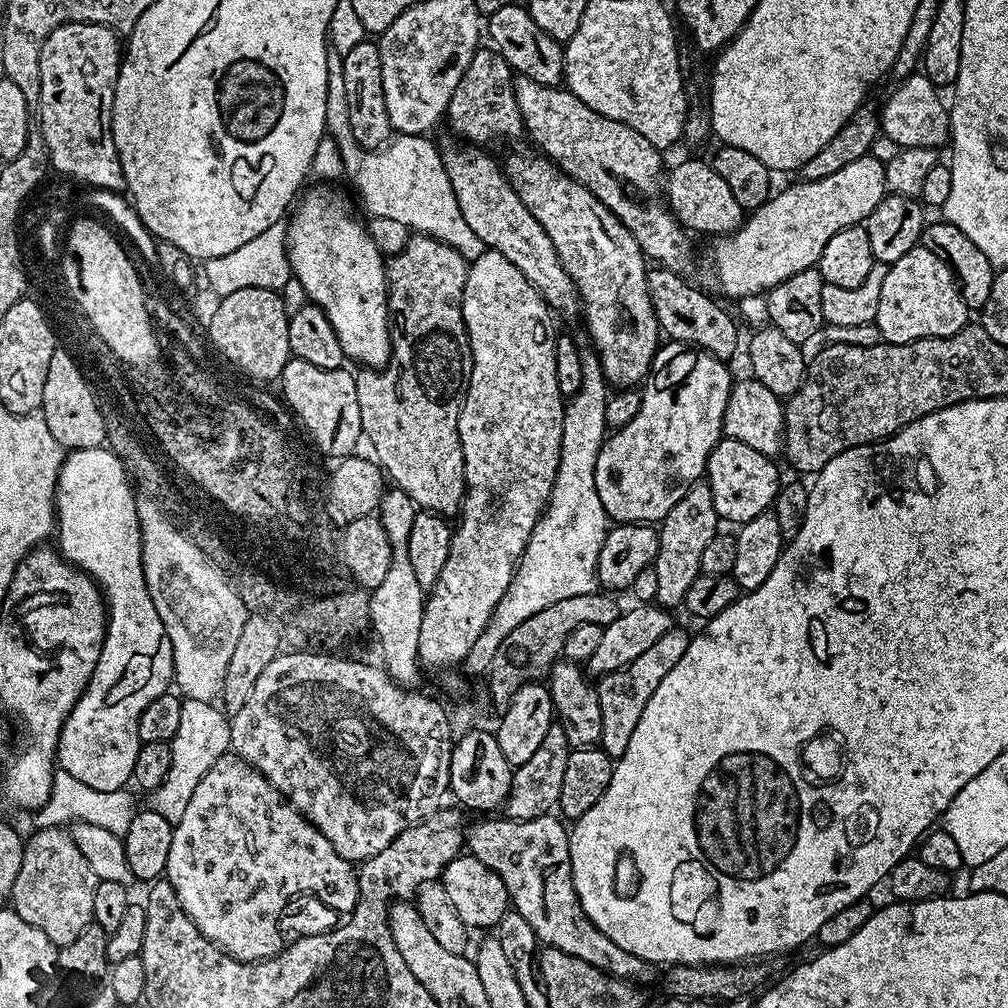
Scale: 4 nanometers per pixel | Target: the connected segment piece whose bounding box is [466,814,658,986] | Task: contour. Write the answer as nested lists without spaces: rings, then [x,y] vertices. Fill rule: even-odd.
[[[552,814],[539,816],[533,820],[492,819],[496,818],[481,819],[484,821],[473,832],[471,829],[466,840],[467,851],[476,856],[478,862],[490,866],[490,870],[494,870],[498,878],[502,878],[511,907],[518,914],[522,914],[526,922],[530,922],[530,930],[534,930],[541,945],[557,948],[574,958],[582,958],[582,962],[590,962],[590,966],[619,980],[630,980],[637,986],[650,983],[655,978],[656,972],[658,976],[657,965],[638,958],[638,954],[630,954],[630,950],[622,950],[618,942],[610,942],[610,938],[606,938],[606,934],[602,934],[602,930],[598,930],[598,926],[594,926],[594,922],[590,922],[590,918],[582,910],[580,899],[574,890],[574,878],[570,866],[569,829],[563,819]]]

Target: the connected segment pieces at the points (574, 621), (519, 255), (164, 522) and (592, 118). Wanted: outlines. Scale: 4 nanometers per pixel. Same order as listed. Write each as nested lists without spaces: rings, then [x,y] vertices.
[[[597,590],[554,602],[521,622],[502,640],[486,673],[488,692],[497,717],[504,716],[509,709],[510,698],[518,689],[547,679],[553,665],[563,655],[565,640],[570,636],[571,631],[582,625],[604,627],[620,616],[621,605],[618,606],[610,596],[613,595]]]
[[[467,142],[455,143],[443,145],[440,148],[440,157],[446,166],[450,186],[454,186],[454,198],[458,198],[458,210],[462,210],[462,218],[466,218],[470,230],[474,230],[474,234],[478,234],[478,238],[482,238],[485,249],[510,258],[510,262],[514,262],[514,266],[518,266],[518,270],[522,270],[522,274],[526,274],[528,281],[540,291],[540,297],[547,302],[553,313],[565,312],[566,315],[572,316],[576,312],[577,315],[582,308],[580,291],[570,278],[570,274],[566,274],[566,270],[554,250],[554,242],[550,242],[550,234],[546,234],[546,230],[542,230],[542,226],[538,226],[538,218],[534,218],[534,214],[530,214],[530,210],[526,210],[526,206],[522,206],[522,198],[518,198],[518,194],[513,190],[512,183],[505,176],[503,167],[499,163],[495,164],[484,153],[487,151],[483,147]]]
[[[141,499],[137,503],[136,513],[140,516],[140,553],[144,563],[144,581],[154,602],[154,610],[158,610],[158,618],[162,618],[162,626],[166,626],[166,634],[170,638],[175,687],[181,697],[189,700],[215,701],[221,695],[226,666],[230,666],[230,657],[234,655],[234,646],[238,646],[238,638],[242,638],[242,626],[246,626],[250,611],[225,571],[173,523],[155,500]]]
[[[522,75],[515,77],[516,97],[518,108],[524,115],[524,131],[527,139],[537,144],[539,151],[547,156],[570,178],[577,180],[598,202],[605,204],[616,217],[634,234],[638,246],[644,251],[649,261],[655,262],[661,268],[668,268],[671,272],[688,274],[692,268],[692,240],[684,225],[676,221],[676,216],[668,207],[665,189],[662,187],[662,173],[664,164],[660,161],[661,149],[655,148],[638,130],[630,130],[622,122],[614,122],[614,118],[606,118],[598,114],[598,110],[590,110],[586,102],[582,102],[573,92],[564,86],[539,84]]]

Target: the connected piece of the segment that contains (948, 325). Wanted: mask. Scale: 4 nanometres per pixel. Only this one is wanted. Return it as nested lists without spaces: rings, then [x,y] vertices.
[[[917,246],[888,265],[874,325],[875,331],[880,331],[879,339],[883,343],[909,344],[922,338],[949,336],[962,330],[969,320],[970,309],[960,297],[956,277],[942,258]]]

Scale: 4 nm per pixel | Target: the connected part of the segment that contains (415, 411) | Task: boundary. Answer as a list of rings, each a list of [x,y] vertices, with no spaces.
[[[417,235],[415,238],[409,239],[408,245],[401,252],[391,257],[387,261],[388,270],[388,311],[394,314],[394,327],[392,328],[392,357],[388,360],[388,366],[379,370],[375,368],[361,367],[355,373],[356,385],[358,386],[358,410],[362,410],[362,433],[372,443],[375,459],[381,468],[384,469],[385,477],[389,481],[392,480],[397,489],[405,492],[413,502],[417,509],[425,512],[436,512],[440,516],[449,518],[455,517],[459,513],[460,505],[464,502],[464,487],[466,486],[466,474],[464,473],[464,459],[462,458],[462,442],[458,434],[458,418],[460,411],[464,405],[466,398],[466,390],[470,382],[470,374],[472,373],[472,351],[470,350],[470,342],[468,341],[468,331],[466,330],[466,322],[460,307],[462,306],[462,298],[464,297],[464,287],[466,286],[466,278],[468,277],[469,261],[462,258],[462,254],[458,254],[458,250],[454,250],[450,246],[446,246],[442,242],[435,240],[433,236]]]

